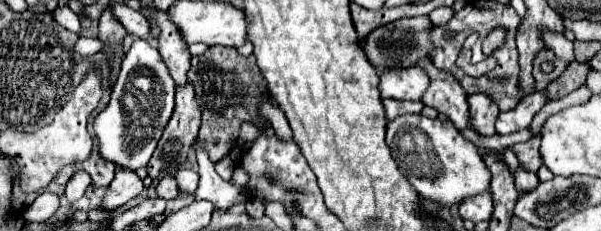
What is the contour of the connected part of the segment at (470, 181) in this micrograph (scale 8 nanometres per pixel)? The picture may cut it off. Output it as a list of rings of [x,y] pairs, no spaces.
[[[400,115],[386,125],[386,143],[400,173],[420,193],[420,197],[440,207],[458,205],[464,197],[488,191],[490,173],[474,143],[462,137],[452,121],[428,119],[424,115]]]

